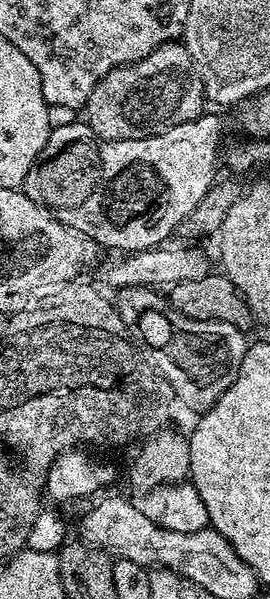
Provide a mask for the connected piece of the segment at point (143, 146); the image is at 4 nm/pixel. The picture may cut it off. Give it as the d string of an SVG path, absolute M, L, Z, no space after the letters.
M210 111L201 117L168 131L140 139L109 141L81 120L71 125L55 124L50 130L48 143L36 159L32 171L28 171L24 192L33 201L41 201L53 211L65 225L91 237L105 250L122 249L123 254L140 252L142 249L157 249L169 242L183 221L196 211L200 199L216 183L218 173L218 144L222 141L222 121Z

